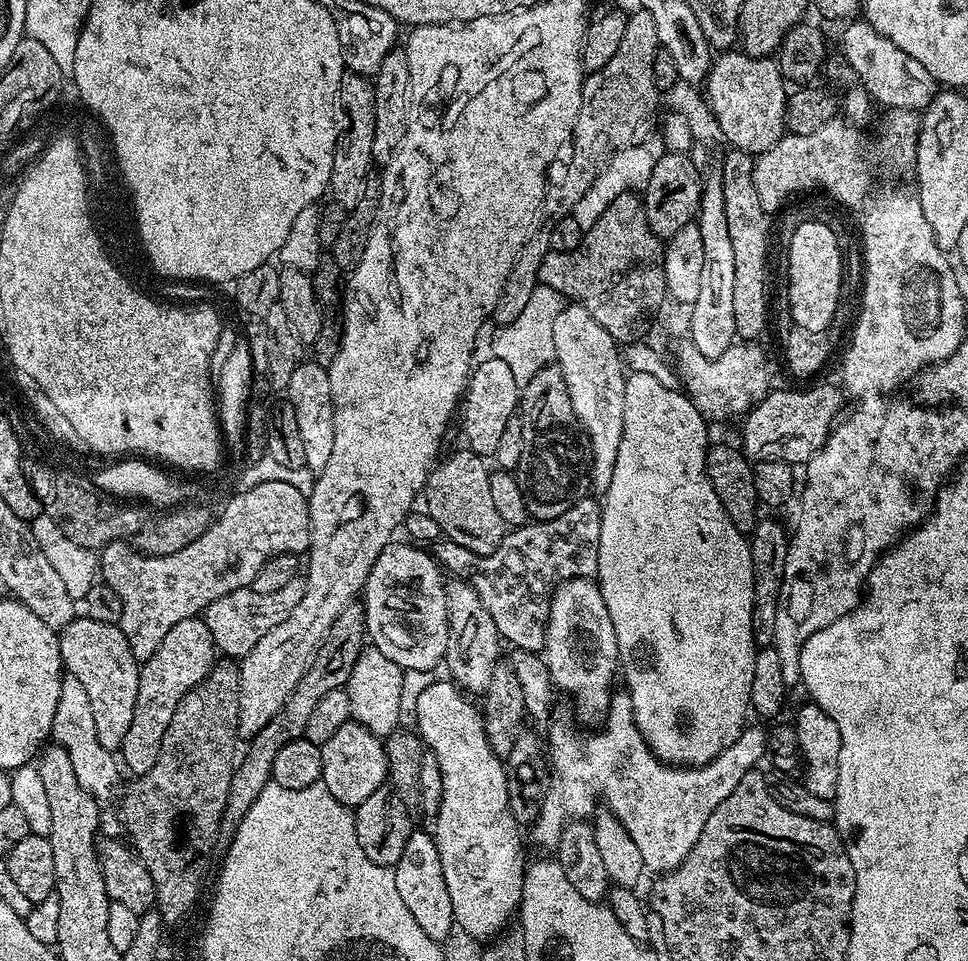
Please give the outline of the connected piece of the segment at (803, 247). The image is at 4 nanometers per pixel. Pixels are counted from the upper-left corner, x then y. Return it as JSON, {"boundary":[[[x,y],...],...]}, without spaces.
{"boundary":[[[819,218],[803,222],[786,246],[788,252],[788,312],[792,315],[791,323],[802,330],[826,332],[832,325],[834,312],[839,304],[839,288],[843,282],[846,260],[836,241],[837,229],[831,223],[824,223]]]}

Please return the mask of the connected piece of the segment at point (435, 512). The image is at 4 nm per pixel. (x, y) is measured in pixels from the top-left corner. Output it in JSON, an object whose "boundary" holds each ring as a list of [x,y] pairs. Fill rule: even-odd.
{"boundary":[[[461,450],[453,454],[449,460],[441,459],[428,474],[428,482],[424,485],[422,500],[428,503],[426,513],[440,527],[447,539],[458,542],[458,546],[466,546],[479,556],[498,550],[502,538],[506,535],[506,525],[494,507],[490,495],[490,468],[487,468],[485,457],[477,452]]]}

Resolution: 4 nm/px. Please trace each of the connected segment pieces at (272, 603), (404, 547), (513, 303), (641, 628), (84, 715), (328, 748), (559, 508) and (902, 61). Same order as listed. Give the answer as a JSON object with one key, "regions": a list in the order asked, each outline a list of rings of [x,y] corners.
{"regions":[[[[293,583],[272,594],[258,594],[253,588],[234,590],[218,598],[218,602],[210,602],[210,606],[204,609],[202,618],[214,638],[217,653],[228,658],[243,658],[250,649],[258,646],[258,638],[262,638],[266,630],[278,626],[278,622],[288,617],[290,610],[294,610],[300,601],[300,593],[301,589]]],[[[390,542],[381,550],[364,584],[366,636],[371,647],[382,650],[400,668],[409,673],[428,672],[441,667],[448,649],[446,580],[440,565],[423,547],[412,542],[396,543]]],[[[636,10],[636,13],[628,16],[626,34],[622,34],[622,46],[618,46],[614,58],[610,58],[610,62],[606,62],[606,66],[602,66],[597,72],[585,75],[582,106],[578,110],[578,122],[574,122],[570,141],[572,157],[564,165],[561,163],[548,170],[542,215],[529,232],[526,242],[522,242],[522,250],[518,250],[518,258],[514,258],[514,270],[510,270],[510,278],[506,278],[506,286],[491,314],[491,319],[496,320],[497,325],[514,322],[514,318],[522,314],[530,294],[534,294],[538,287],[542,258],[546,258],[546,254],[552,251],[550,234],[556,223],[572,215],[582,194],[590,190],[594,178],[598,178],[615,152],[629,148],[631,144],[645,143],[652,127],[655,124],[657,127],[656,111],[660,108],[661,93],[654,82],[654,58],[659,48],[654,18],[646,10]]],[[[629,371],[624,377],[626,386],[626,414],[622,426],[622,442],[618,446],[618,462],[614,462],[614,478],[610,478],[610,486],[602,494],[602,538],[598,546],[598,570],[595,579],[600,586],[600,593],[606,602],[606,610],[610,610],[610,622],[614,622],[614,630],[620,647],[620,663],[622,680],[625,680],[627,691],[634,706],[634,722],[642,734],[642,738],[650,746],[650,750],[673,766],[698,768],[708,764],[722,750],[735,742],[744,732],[749,723],[750,682],[754,682],[754,658],[758,651],[757,633],[752,626],[754,602],[754,566],[752,565],[752,546],[749,537],[734,526],[734,522],[726,514],[714,487],[707,478],[706,458],[710,439],[708,439],[709,421],[695,408],[694,402],[679,387],[667,388],[654,378],[654,374]]],[[[67,674],[60,677],[58,710],[54,710],[51,739],[61,744],[66,754],[70,754],[70,766],[74,766],[74,774],[81,786],[95,796],[97,801],[104,802],[115,790],[121,769],[118,767],[117,757],[106,746],[102,746],[102,742],[98,742],[98,730],[94,730],[94,709],[90,707],[90,697],[87,696],[86,689],[82,682],[78,682],[78,678]]],[[[355,722],[344,724],[342,730],[338,730],[338,734],[334,734],[334,738],[330,738],[322,746],[321,777],[322,787],[330,790],[330,794],[334,794],[338,803],[345,806],[361,804],[366,798],[370,798],[370,794],[374,794],[374,790],[385,787],[388,778],[388,759],[384,753],[383,739],[375,736],[362,724]]],[[[547,364],[541,372],[534,374],[534,378],[530,378],[528,384],[523,385],[518,414],[522,418],[522,458],[514,469],[514,475],[522,490],[526,510],[533,521],[558,518],[558,514],[566,514],[574,502],[585,499],[592,488],[592,448],[574,414],[574,406],[570,406],[566,378],[559,364]]],[[[856,18],[847,25],[844,32],[844,56],[848,59],[847,67],[857,76],[859,87],[868,93],[873,101],[881,104],[881,109],[911,108],[923,110],[928,107],[932,97],[938,91],[937,77],[917,62],[906,50],[898,50],[890,38],[878,34],[863,18]]]]}

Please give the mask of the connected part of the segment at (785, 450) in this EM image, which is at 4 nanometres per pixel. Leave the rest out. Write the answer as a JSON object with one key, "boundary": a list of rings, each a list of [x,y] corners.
{"boundary":[[[820,384],[817,388],[804,388],[801,392],[792,388],[769,391],[764,400],[758,401],[743,417],[744,433],[739,443],[744,455],[752,462],[773,460],[793,466],[807,465],[808,459],[822,450],[841,415],[840,403],[846,400],[846,396],[837,385],[836,388],[832,384]]]}

